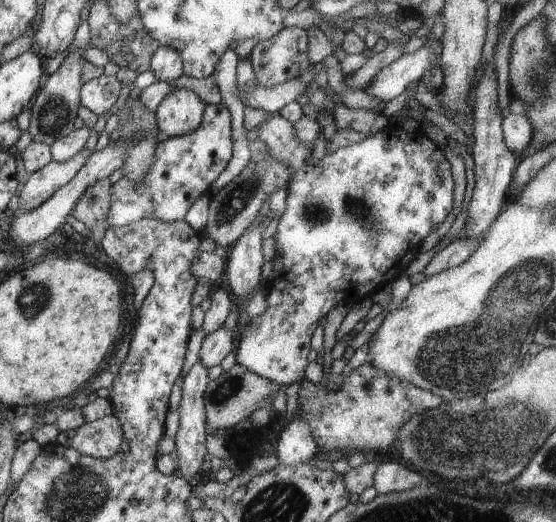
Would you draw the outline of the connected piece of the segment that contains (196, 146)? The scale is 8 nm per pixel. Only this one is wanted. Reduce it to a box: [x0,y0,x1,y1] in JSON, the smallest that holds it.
[107,103,234,227]

